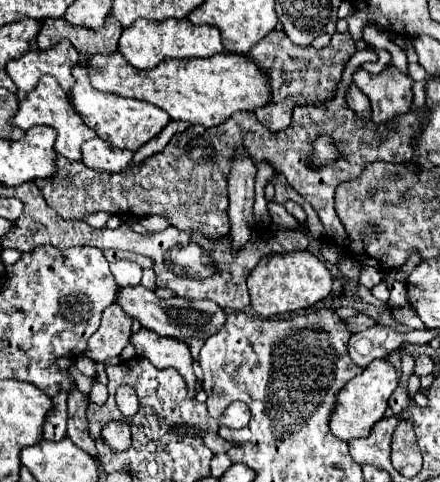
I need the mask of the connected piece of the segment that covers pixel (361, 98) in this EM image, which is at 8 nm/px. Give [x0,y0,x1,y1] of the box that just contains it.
[346,83,372,119]

